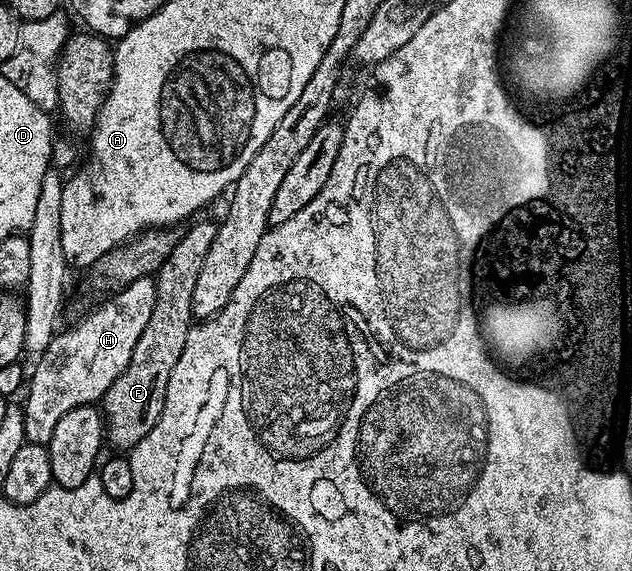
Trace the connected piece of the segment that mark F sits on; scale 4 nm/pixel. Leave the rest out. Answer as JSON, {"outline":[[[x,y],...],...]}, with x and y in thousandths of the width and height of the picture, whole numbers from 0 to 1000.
{"outline":[[[304,391],[291,399],[293,406],[285,406],[280,427],[271,443],[264,443],[258,464],[248,473],[245,541],[239,546],[239,562],[233,562],[233,576],[226,576],[214,602],[214,618],[207,618],[201,646],[182,660],[176,681],[169,681],[166,694],[157,701],[157,718],[166,729],[171,774],[180,776],[185,786],[209,786],[226,772],[226,765],[241,762],[258,723],[271,646],[277,646],[277,632],[293,622],[296,583],[309,573],[302,518],[309,513],[309,497],[315,476],[321,473],[321,455],[334,436],[334,422],[340,422],[343,391]]]}

